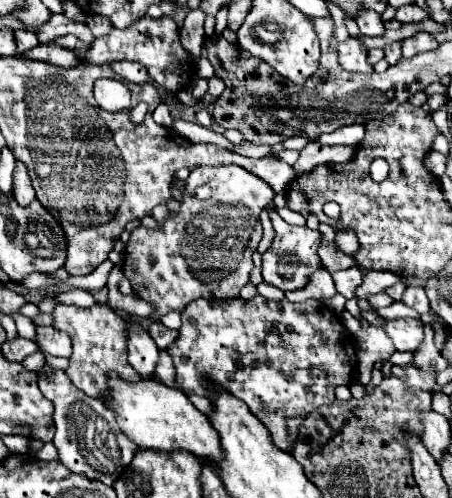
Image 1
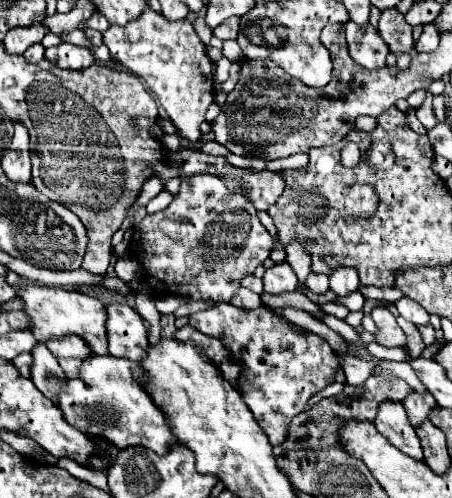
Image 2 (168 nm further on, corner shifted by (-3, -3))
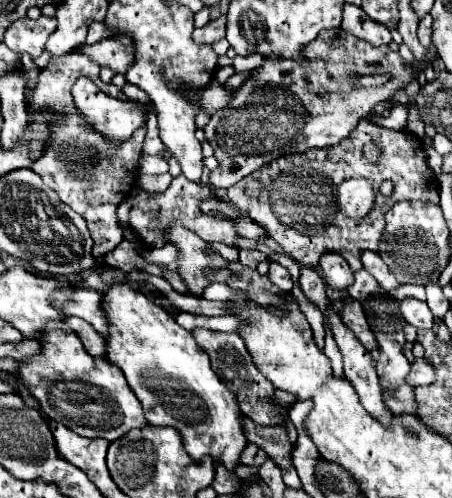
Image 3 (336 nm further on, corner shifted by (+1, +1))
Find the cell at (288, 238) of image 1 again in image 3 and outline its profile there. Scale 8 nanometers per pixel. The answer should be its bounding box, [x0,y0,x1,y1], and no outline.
[268,262,294,292]

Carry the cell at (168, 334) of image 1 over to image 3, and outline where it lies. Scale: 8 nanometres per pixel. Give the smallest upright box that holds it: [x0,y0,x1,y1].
[194,328,298,448]

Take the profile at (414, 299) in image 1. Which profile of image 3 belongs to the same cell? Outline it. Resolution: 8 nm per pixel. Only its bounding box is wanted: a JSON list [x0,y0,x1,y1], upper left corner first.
[400,298,434,328]

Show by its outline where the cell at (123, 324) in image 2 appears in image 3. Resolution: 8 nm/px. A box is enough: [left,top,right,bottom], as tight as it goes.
[52,286,108,336]

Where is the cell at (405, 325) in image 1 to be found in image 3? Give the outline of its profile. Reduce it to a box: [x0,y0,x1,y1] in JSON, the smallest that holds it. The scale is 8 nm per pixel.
[340,300,376,350]

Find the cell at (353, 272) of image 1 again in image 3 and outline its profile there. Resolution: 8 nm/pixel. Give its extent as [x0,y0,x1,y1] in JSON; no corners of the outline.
[320,252,354,290]

